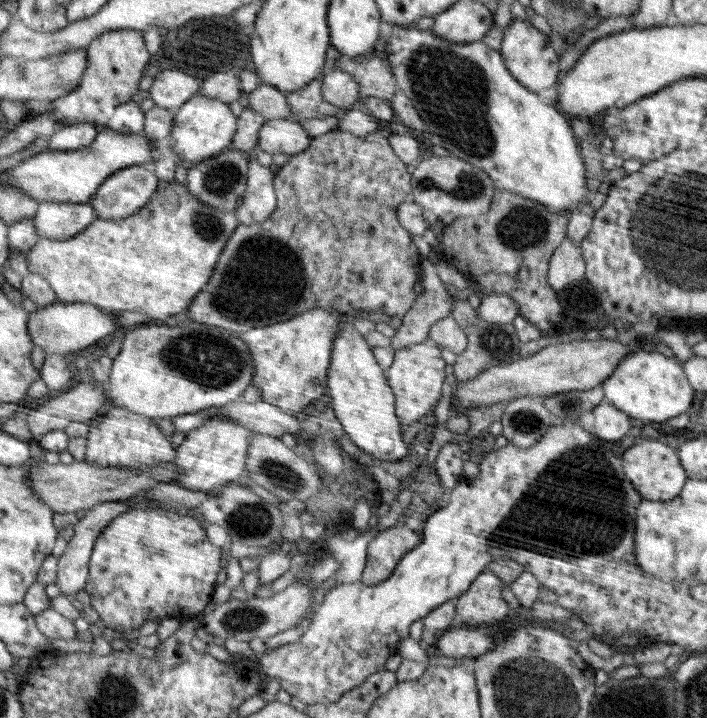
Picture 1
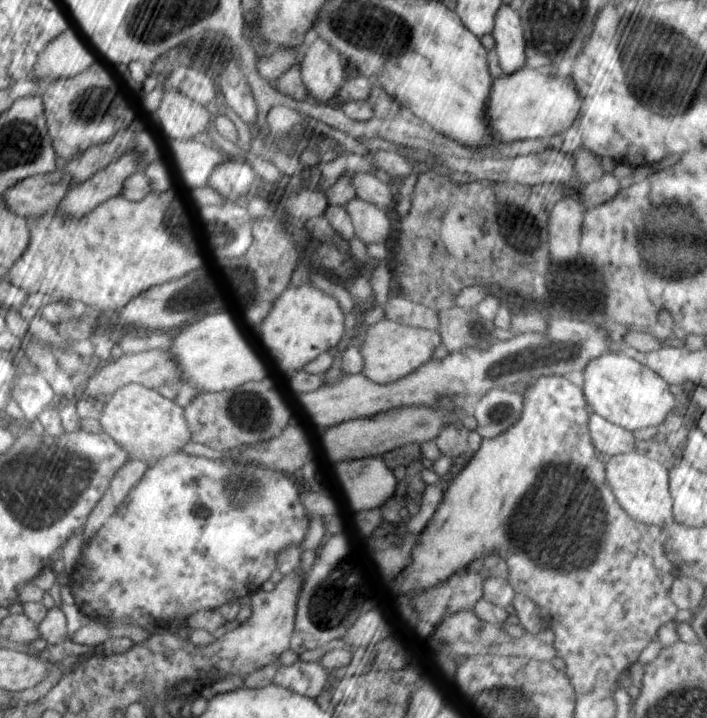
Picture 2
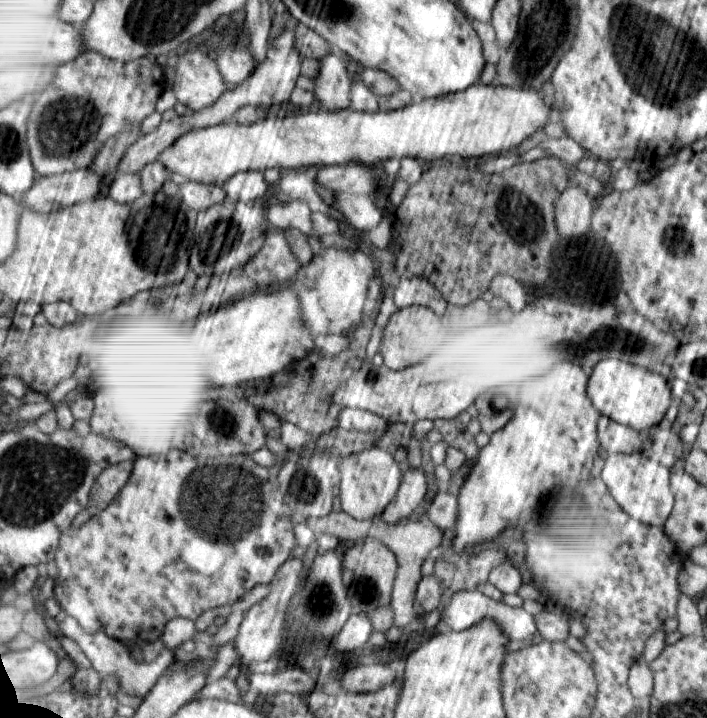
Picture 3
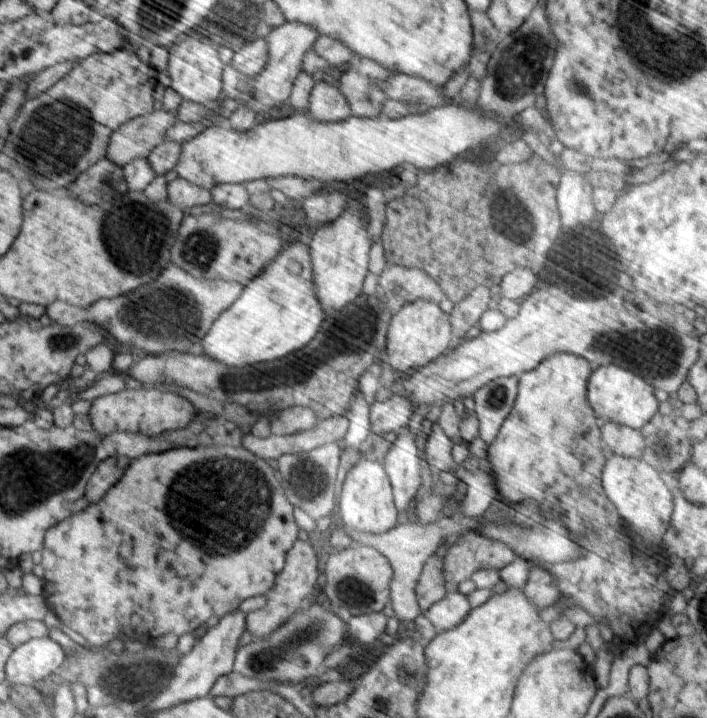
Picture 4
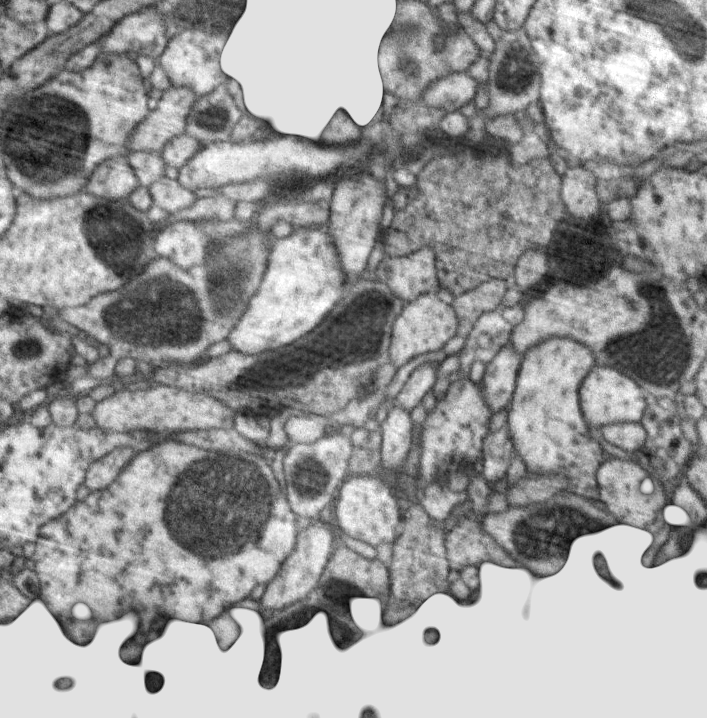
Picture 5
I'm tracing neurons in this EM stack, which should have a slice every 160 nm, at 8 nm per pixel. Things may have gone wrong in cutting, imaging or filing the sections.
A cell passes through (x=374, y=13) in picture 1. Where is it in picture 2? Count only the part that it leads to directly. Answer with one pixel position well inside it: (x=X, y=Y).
(x=322, y=67)

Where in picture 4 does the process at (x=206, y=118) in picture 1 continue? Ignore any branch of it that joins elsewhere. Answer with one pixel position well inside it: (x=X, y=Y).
(x=196, y=74)

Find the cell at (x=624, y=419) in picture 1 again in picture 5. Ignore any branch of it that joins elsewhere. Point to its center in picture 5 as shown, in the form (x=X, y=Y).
(x=631, y=437)

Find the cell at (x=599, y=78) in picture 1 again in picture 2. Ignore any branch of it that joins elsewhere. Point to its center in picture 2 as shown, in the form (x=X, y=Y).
(x=528, y=104)

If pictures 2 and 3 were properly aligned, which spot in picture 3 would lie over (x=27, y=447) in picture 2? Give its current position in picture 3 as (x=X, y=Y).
(x=21, y=451)

